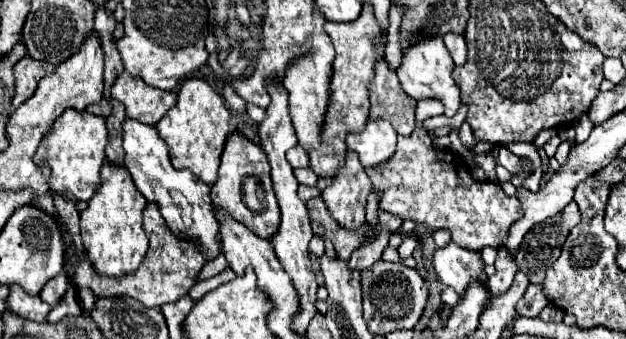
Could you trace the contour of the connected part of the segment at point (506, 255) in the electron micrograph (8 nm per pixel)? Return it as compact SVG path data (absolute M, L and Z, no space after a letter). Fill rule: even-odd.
M500 246L498 248L498 256L496 256L496 274L492 278L488 278L488 288L490 292L504 292L512 280L514 280L514 274L518 272L518 266L514 262L514 254L506 248L506 246Z

